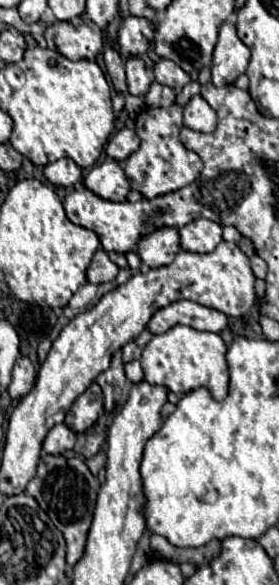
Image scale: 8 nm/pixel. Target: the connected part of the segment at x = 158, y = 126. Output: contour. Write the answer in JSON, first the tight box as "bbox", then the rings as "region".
{"bbox":[124,103,204,199],"region":[[[178,103],[166,109],[146,107],[136,117],[136,133],[140,137],[140,147],[126,159],[124,171],[132,183],[132,189],[140,191],[146,199],[154,199],[158,195],[166,195],[194,183],[204,167],[200,155],[182,145],[180,129],[182,129],[182,105]]]}

